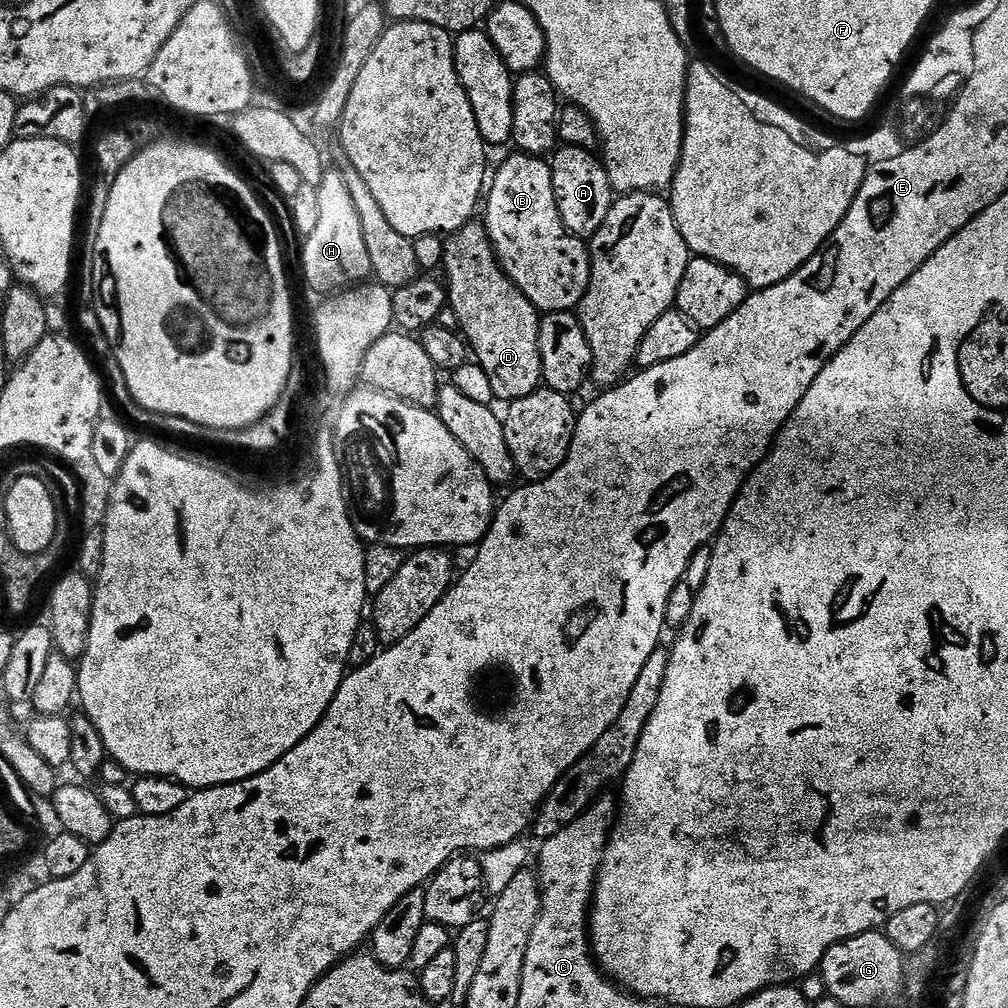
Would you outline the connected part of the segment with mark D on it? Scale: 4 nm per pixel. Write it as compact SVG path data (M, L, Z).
M469 222L444 240L443 272L447 307L456 315L475 363L486 370L493 397L511 402L535 392L544 378L538 346L541 313L500 269L483 223Z

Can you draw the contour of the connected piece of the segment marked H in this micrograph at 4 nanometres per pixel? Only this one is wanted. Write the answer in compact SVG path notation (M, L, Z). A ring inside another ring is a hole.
M325 171L315 190L318 194L318 222L312 233L302 240L304 280L316 292L336 294L372 276L370 254L366 254L366 242L362 239L358 210L354 210L354 198L350 198L350 190L346 190L346 182L340 177L339 171Z

